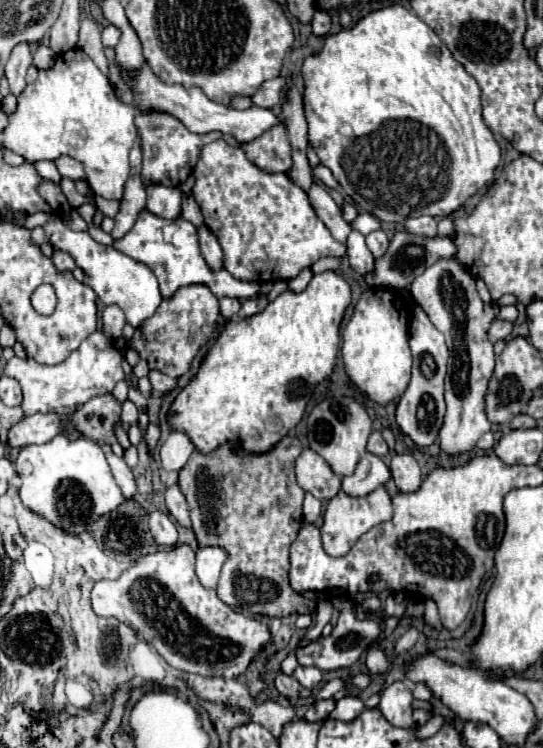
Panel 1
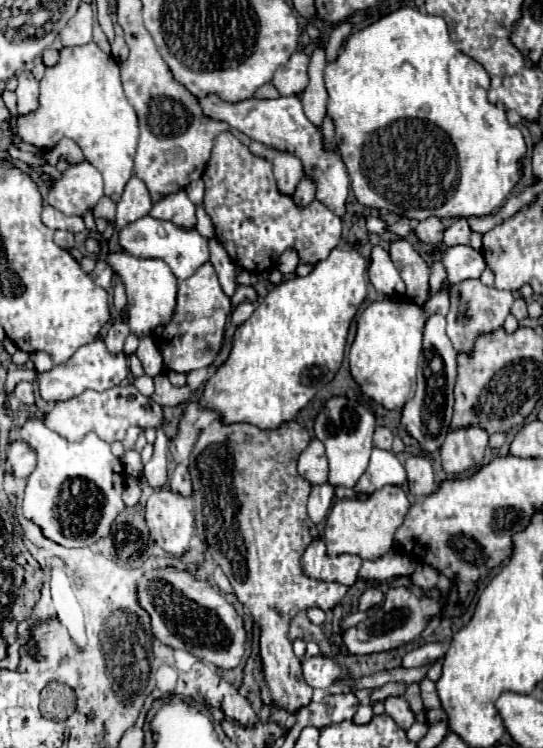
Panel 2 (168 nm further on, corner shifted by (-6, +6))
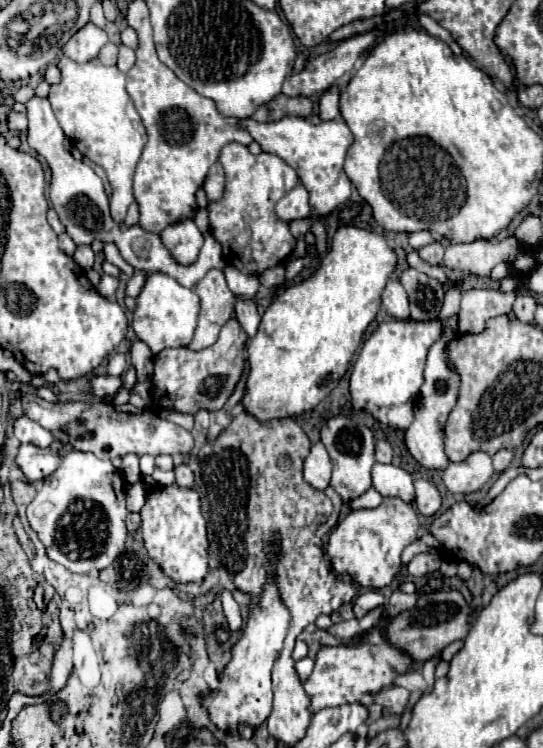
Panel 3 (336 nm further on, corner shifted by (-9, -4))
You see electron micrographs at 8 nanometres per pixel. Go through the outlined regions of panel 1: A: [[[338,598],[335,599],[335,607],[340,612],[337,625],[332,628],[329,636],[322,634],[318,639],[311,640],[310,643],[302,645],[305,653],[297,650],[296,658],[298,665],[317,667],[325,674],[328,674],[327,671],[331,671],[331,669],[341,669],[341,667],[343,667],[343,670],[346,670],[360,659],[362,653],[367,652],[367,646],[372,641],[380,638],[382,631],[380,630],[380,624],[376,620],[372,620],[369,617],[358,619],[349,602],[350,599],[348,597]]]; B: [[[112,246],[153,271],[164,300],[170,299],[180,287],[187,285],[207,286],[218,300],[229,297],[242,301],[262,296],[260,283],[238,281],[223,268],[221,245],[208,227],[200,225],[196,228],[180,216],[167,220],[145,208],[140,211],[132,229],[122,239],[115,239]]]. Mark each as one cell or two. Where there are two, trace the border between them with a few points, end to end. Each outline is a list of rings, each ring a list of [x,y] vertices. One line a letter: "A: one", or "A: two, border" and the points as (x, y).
A: one
B: two, border (197, 228), (198, 247), (204, 260), (212, 269), (222, 268)

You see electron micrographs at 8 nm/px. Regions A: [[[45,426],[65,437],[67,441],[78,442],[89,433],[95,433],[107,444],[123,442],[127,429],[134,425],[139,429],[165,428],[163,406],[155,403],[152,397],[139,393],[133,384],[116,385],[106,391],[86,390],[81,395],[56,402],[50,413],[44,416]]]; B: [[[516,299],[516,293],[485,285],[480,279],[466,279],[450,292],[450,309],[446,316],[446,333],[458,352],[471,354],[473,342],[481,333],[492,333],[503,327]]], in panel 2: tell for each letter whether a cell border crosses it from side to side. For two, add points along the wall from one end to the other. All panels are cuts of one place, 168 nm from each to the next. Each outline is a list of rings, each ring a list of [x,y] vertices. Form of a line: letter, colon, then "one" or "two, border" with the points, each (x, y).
A: one
B: one

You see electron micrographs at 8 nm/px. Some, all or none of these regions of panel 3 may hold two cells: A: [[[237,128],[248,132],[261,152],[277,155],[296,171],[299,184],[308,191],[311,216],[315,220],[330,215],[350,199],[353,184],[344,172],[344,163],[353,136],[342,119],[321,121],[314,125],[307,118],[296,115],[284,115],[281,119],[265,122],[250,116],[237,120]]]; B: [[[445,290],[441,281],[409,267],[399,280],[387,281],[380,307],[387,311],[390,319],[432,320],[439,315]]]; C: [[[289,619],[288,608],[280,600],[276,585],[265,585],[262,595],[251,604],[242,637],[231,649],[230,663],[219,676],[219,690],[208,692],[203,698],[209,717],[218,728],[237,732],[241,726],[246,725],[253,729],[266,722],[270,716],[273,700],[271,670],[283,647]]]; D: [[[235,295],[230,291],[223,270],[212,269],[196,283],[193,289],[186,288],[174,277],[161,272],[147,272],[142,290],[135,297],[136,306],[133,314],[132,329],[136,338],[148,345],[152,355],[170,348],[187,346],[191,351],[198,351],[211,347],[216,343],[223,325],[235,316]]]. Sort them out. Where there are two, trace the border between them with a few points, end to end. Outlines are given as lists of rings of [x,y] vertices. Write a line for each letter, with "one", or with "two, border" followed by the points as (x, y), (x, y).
A: one
B: two, border (399, 279), (408, 299), (410, 317)
C: one
D: two, border (193, 289), (199, 300), (199, 309), (195, 329), (187, 346)

